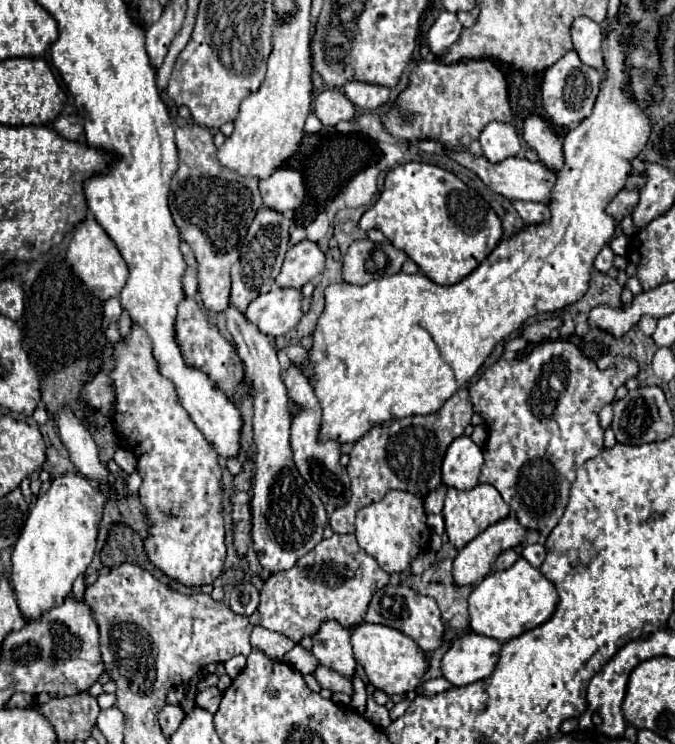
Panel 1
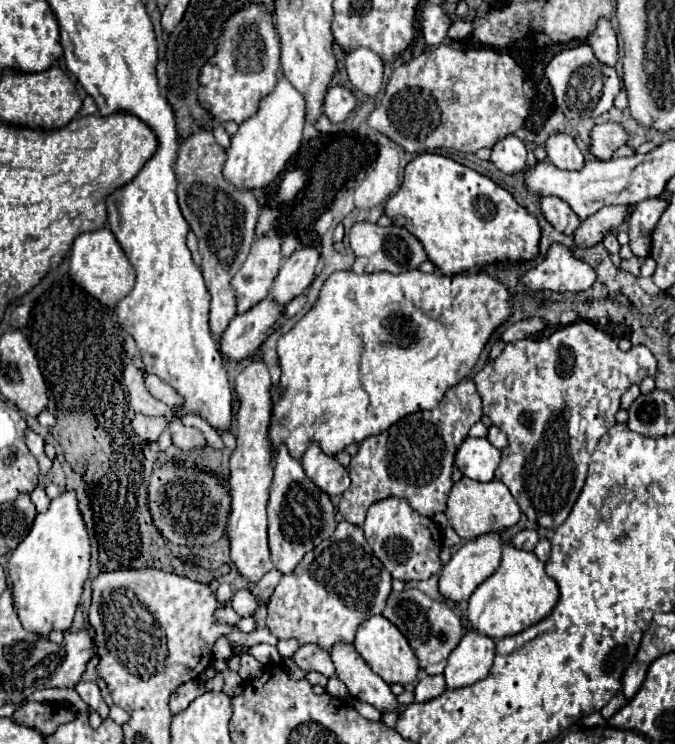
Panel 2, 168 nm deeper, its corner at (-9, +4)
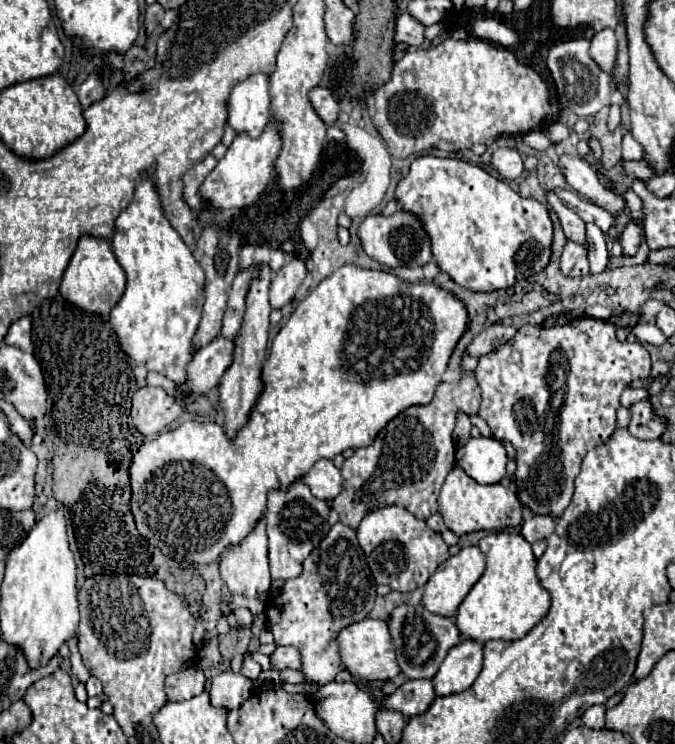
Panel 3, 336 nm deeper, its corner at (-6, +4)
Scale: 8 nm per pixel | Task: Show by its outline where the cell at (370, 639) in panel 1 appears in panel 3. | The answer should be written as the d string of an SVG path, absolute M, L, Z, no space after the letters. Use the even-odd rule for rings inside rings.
M369 617L359 623L353 623L339 631L339 643L341 643L341 663L353 675L353 679L389 681L401 673L401 667L397 665L393 639L391 639L387 621L377 621L377 619Z

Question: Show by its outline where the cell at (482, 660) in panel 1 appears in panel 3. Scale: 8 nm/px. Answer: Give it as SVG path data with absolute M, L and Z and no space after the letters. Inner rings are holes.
M465 639L449 649L437 675L433 677L437 695L453 695L469 689L483 667L483 647L473 639Z

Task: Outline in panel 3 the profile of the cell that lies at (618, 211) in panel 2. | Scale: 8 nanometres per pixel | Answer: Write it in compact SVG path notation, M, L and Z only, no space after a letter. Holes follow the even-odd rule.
M567 241L561 255L561 273L569 277L581 277L589 273L587 249L583 245L577 245L575 241Z

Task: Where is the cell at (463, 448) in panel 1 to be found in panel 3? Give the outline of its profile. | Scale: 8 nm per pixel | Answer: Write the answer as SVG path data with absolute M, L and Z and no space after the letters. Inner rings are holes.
M485 437L469 439L457 453L457 465L477 483L499 483L505 477L507 453L501 443Z

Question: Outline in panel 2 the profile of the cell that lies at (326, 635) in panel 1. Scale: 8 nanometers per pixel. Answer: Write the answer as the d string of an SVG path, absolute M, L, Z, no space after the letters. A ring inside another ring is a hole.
M350 643L336 645L330 655L338 679L344 681L354 699L374 705L380 713L398 713L400 705L396 701L396 695L390 691L390 685L366 665L366 661L354 651Z

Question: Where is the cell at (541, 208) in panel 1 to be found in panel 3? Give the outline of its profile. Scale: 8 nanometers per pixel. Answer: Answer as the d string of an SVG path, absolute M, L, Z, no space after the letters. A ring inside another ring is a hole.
M553 191L547 193L547 203L549 203L551 209L557 213L565 237L571 239L571 241L583 243L583 245L587 247L587 241L585 241L585 223L583 223L569 207L565 207L565 205L561 203L561 199L559 199Z

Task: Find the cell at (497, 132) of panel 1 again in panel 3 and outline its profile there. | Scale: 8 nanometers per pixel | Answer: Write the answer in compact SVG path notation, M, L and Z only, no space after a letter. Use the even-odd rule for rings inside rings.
M499 147L493 153L491 165L505 179L517 179L523 173L523 159L513 147Z

